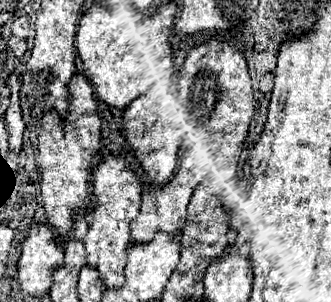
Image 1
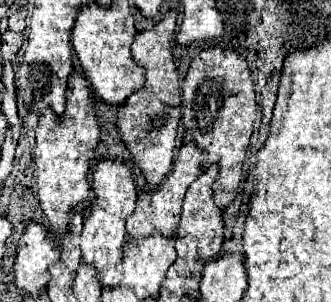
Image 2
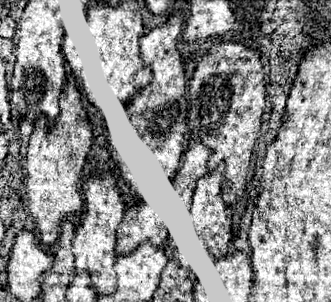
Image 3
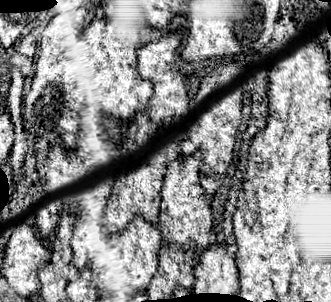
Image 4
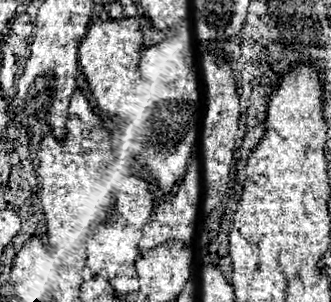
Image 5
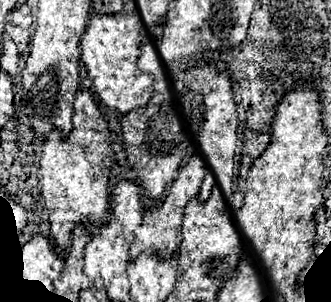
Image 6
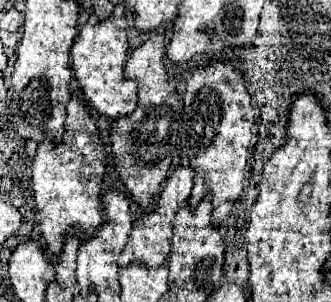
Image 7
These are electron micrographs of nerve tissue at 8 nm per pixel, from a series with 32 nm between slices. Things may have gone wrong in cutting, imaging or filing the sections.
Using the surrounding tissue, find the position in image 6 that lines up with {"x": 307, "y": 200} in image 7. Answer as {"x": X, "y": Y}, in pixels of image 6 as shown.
{"x": 290, "y": 206}

